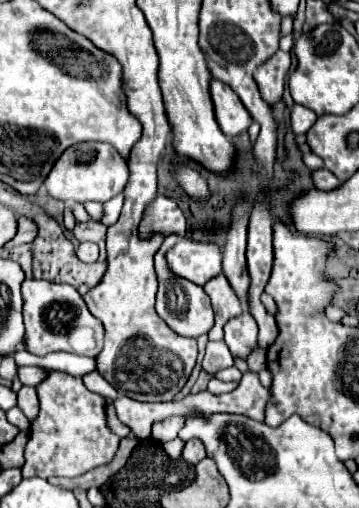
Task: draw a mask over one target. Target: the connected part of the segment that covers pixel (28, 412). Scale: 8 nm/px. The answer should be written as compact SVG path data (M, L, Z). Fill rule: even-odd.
M22 387L18 391L18 403L16 403L22 413L32 421L38 411L38 399L36 399L36 389L34 387Z

